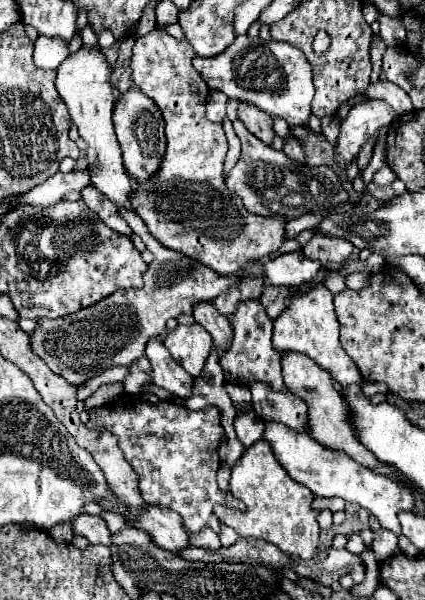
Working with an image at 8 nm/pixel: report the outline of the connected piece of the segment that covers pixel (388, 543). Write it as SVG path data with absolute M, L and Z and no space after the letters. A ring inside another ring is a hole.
M371 516L371 519L369 519L369 526L374 533L372 551L377 561L382 562L393 554L395 550L399 549L398 537L394 533L384 531L374 516Z

